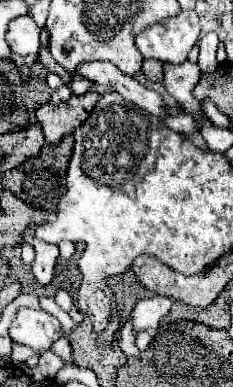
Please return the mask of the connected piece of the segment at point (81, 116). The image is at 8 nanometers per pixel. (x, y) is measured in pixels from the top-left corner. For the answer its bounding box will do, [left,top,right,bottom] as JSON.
[36,92,100,144]

